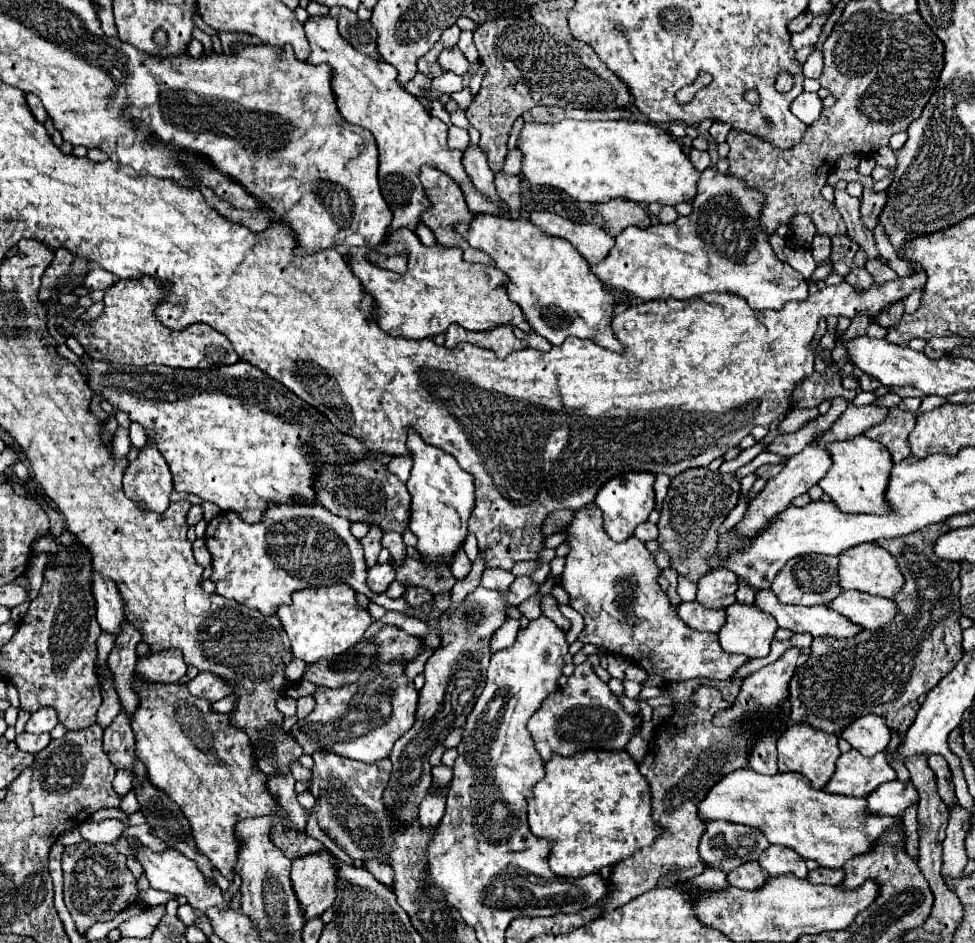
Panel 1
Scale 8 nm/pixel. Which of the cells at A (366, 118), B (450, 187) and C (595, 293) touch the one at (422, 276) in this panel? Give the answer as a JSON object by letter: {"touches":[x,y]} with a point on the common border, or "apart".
{"A":{"touches":[403,228]},"B":{"touches":[462,254]},"C":{"touches":[510,297]}}

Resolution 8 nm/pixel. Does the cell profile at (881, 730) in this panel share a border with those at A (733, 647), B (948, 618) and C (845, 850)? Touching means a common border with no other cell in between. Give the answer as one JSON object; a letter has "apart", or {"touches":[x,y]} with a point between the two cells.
{"A":"apart","B":{"touches":[869,714]},"C":"apart"}

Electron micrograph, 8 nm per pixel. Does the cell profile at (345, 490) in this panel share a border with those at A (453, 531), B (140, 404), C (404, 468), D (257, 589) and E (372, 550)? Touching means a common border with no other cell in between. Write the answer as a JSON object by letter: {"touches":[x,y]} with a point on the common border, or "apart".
{"A":{"touches":[409,504]},"B":{"touches":[345,462]},"C":{"touches":[394,473]},"D":{"touches":[333,512]},"E":{"touches":[381,533]}}

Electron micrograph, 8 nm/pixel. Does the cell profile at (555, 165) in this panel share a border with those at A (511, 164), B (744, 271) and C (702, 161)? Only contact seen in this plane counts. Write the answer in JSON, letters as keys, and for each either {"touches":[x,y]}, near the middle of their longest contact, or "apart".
{"A":{"touches":[522,160]},"B":{"touches":[697,186]},"C":{"touches":[692,162]}}

